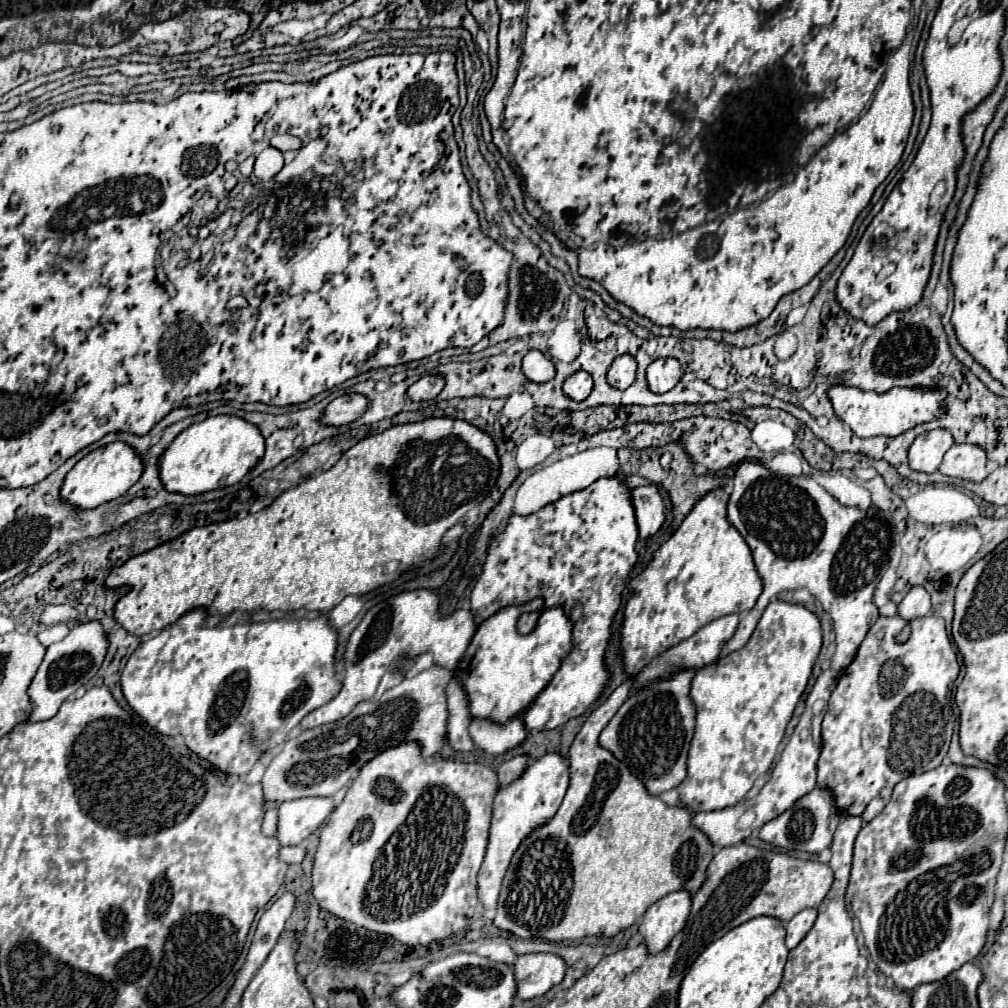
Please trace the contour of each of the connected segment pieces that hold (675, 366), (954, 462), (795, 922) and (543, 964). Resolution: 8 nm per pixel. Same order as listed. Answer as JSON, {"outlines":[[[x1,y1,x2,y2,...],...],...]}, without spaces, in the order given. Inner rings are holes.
{"outlines":[[[658,358,646,368,648,388,654,394,664,394,672,390,682,378,682,366,676,358]],[[952,444,952,448,944,454,940,472,970,482,982,482,988,476,986,452,974,444]],[[806,908,800,914,796,914,788,924,786,924,786,946,787,948,796,948,800,940,810,932,810,928,816,922,818,912,814,908]],[[524,954,518,956,514,966,516,998,532,1000,544,996,550,988,562,982,566,964,556,954]]]}

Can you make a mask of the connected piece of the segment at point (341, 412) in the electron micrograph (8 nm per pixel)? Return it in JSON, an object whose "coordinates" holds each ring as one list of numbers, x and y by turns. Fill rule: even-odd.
{"coordinates":[[344,394,344,396,338,396,336,400,332,400,324,408,320,422,326,426,346,426,346,424,358,420,362,416,362,412,366,412,366,396]]}

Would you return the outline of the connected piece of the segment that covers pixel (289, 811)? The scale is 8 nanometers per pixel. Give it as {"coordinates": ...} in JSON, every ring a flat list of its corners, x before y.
{"coordinates":[[298,798,282,802,278,808,278,840,286,844,302,844,330,816,332,798]]}

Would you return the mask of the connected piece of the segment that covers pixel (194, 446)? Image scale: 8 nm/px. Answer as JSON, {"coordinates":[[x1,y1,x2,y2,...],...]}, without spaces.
{"coordinates":[[210,416,182,430,158,458,158,474,164,490,198,496,238,484,264,456,264,436,238,416]]}

